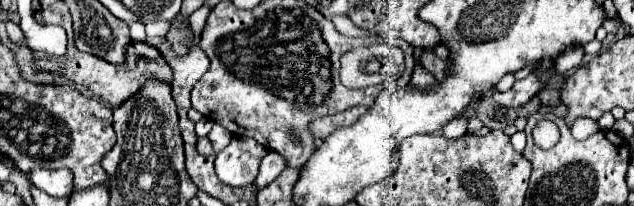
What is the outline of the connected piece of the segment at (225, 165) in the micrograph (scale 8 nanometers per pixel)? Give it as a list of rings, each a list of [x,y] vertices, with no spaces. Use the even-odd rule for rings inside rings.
[[[233,136],[231,144],[215,156],[215,170],[221,182],[229,186],[251,184],[267,150],[251,138]]]

